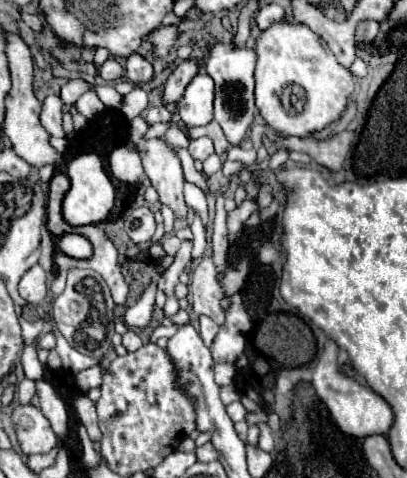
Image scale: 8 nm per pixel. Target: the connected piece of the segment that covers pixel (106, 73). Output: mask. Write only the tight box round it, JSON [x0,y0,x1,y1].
[101,57,123,81]

